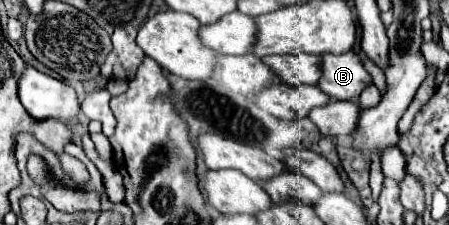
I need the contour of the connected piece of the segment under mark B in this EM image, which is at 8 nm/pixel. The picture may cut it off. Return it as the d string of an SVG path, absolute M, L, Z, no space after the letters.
M354 51L342 55L322 55L322 77L318 87L330 95L330 99L356 99L370 83L370 73L364 69Z

